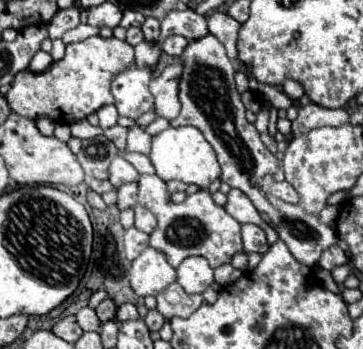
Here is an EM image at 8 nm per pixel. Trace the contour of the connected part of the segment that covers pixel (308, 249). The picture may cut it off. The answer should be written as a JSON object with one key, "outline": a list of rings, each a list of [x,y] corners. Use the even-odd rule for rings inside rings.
{"outline":[[[208,34],[196,42],[190,42],[188,48],[182,52],[180,60],[186,64],[182,72],[182,80],[180,80],[182,112],[178,114],[176,120],[172,120],[172,126],[174,128],[180,128],[180,126],[198,128],[204,134],[204,138],[210,142],[210,146],[214,148],[216,158],[222,166],[220,180],[230,184],[232,188],[242,190],[252,200],[262,220],[278,232],[280,240],[288,246],[288,250],[300,264],[314,266],[322,250],[336,244],[338,236],[330,226],[320,222],[318,214],[304,212],[298,204],[286,204],[280,198],[270,194],[270,186],[274,182],[278,160],[274,154],[266,150],[266,146],[260,140],[258,130],[244,116],[246,108],[234,84],[236,66],[234,62],[226,58],[224,46],[212,34]]]}

